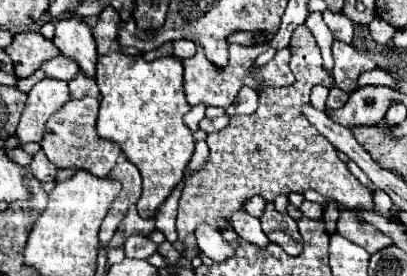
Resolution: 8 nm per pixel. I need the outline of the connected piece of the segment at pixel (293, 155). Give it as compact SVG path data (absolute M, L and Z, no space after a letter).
M305 24L297 26L293 32L289 50L289 66L293 70L295 84L259 94L259 108L255 114L233 116L227 128L207 136L209 160L201 170L185 178L179 200L177 232L183 246L197 246L195 228L199 224L209 224L217 230L229 228L231 216L241 212L245 202L253 196L261 196L265 202L275 202L275 198L281 194L303 194L305 190L313 188L345 208L373 208L371 192L359 184L359 180L349 172L347 164L339 160L335 146L327 142L327 138L321 136L303 114L303 106L309 104L313 86L333 86L333 80L323 70L321 50L315 36Z

